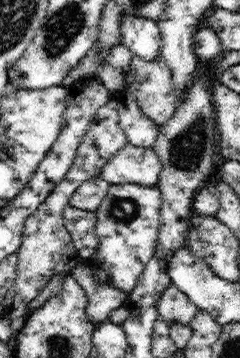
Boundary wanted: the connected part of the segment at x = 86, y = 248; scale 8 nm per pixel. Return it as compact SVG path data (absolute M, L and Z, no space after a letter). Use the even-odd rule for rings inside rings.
M68 206L63 211L64 224L71 234L73 245L83 263L90 260L98 246L96 232L96 212Z

